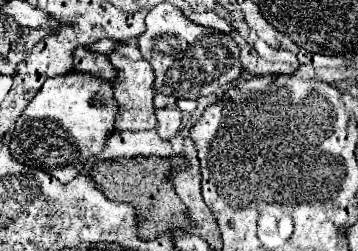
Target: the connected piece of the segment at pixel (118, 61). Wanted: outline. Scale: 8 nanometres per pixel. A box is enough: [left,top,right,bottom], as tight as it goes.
[108,40,156,130]

